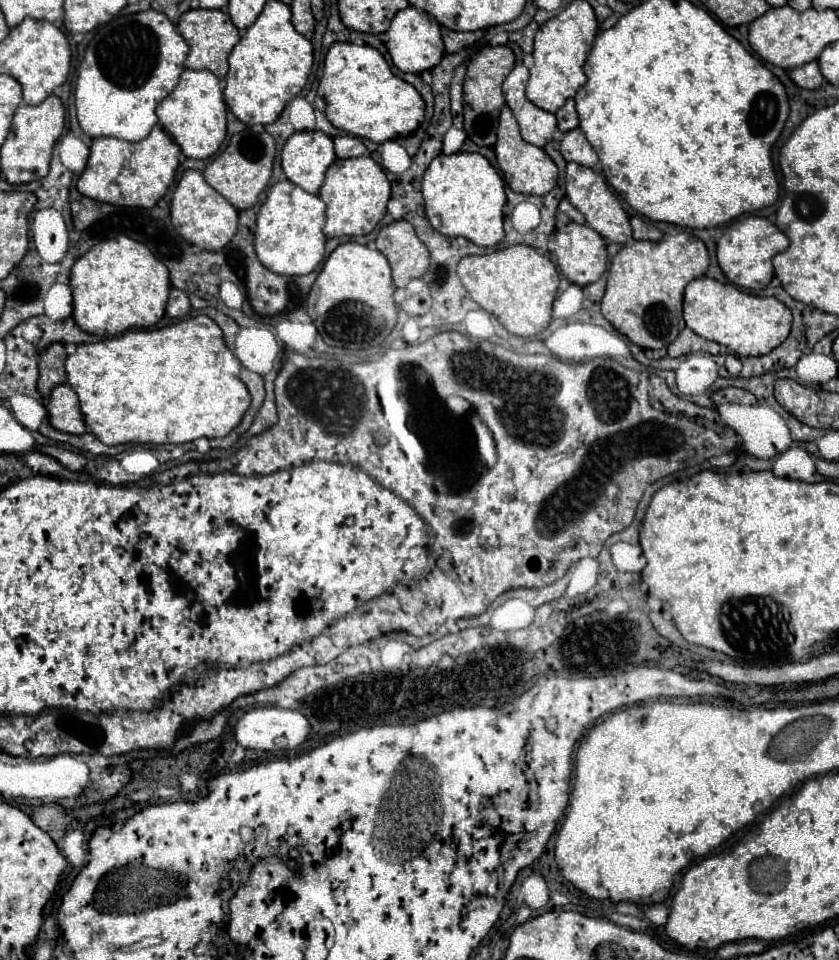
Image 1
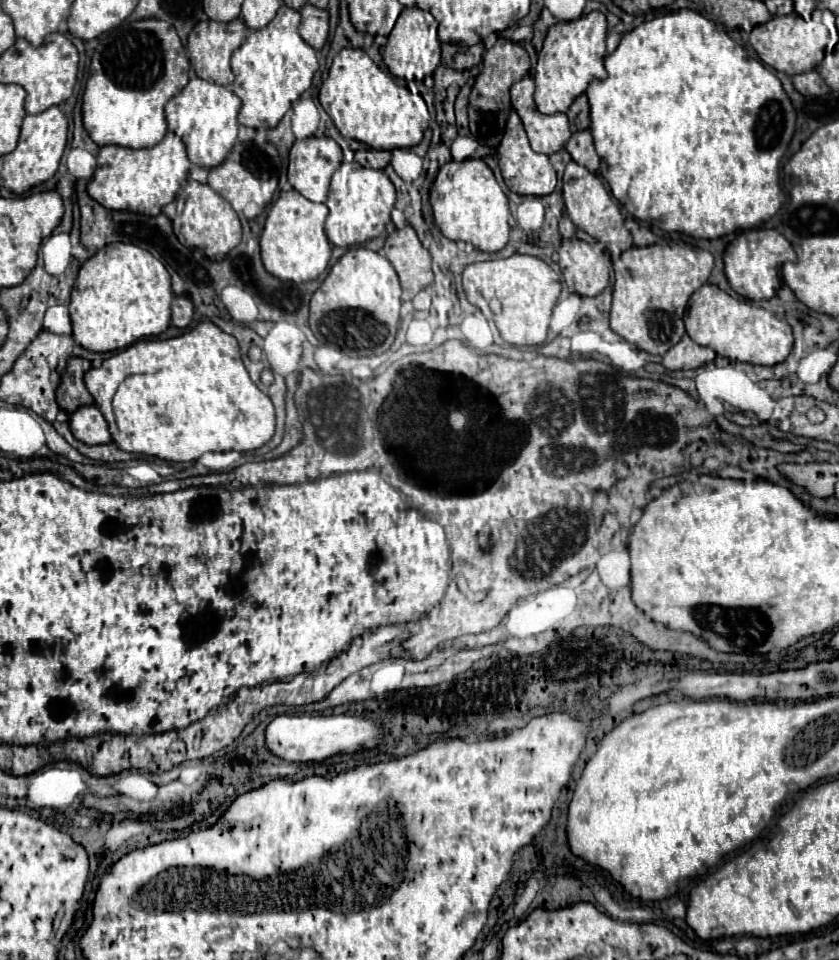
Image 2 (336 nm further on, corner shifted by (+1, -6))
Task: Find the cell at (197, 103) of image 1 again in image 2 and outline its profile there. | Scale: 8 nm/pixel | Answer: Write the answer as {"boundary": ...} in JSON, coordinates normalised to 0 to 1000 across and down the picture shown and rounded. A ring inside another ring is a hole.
{"boundary":[[[230,80],[216,93],[216,97],[211,97],[204,105],[199,105],[197,122],[199,122],[201,136],[206,136],[209,141],[213,141],[218,145],[225,168],[230,172],[251,176],[251,174],[261,172],[273,161],[275,153],[280,151],[282,132],[285,132],[285,128],[282,128],[285,111],[287,111],[287,105],[273,91]]]}

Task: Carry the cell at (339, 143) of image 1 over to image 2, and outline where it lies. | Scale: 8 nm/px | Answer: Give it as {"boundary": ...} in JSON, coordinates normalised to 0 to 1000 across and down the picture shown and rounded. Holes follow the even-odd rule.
{"boundary":[[[428,155],[423,157],[423,168],[430,170],[433,174],[442,176],[456,176],[466,166],[464,157],[449,157],[449,155]]]}

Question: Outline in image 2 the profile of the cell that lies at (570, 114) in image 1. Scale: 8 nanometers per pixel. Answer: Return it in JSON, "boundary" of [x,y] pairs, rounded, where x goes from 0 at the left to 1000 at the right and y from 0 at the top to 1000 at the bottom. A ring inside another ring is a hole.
{"boundary":[[[692,99],[688,101],[678,116],[676,116],[676,122],[678,122],[678,128],[681,128],[681,136],[695,136],[702,132],[702,109],[700,109],[700,101]]]}

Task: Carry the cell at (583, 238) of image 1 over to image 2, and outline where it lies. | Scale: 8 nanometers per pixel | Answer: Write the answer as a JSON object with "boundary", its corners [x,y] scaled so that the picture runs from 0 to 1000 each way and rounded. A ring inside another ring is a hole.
{"boundary":[[[671,249],[666,257],[666,278],[681,305],[709,309],[726,295],[726,266],[709,261],[692,249]]]}

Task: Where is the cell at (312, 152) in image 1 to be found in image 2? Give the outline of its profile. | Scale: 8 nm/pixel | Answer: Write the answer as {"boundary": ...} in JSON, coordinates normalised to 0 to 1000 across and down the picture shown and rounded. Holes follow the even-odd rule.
{"boundary":[[[368,143],[352,147],[344,159],[344,176],[342,176],[342,186],[344,191],[368,209],[373,211],[387,211],[390,199],[392,199],[392,189],[397,178],[409,170],[409,159],[406,153],[395,145],[395,143]]]}

